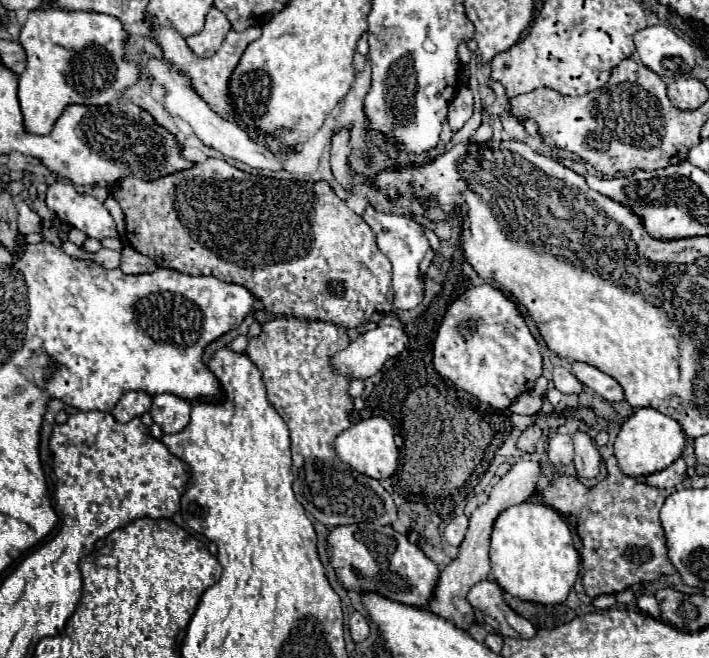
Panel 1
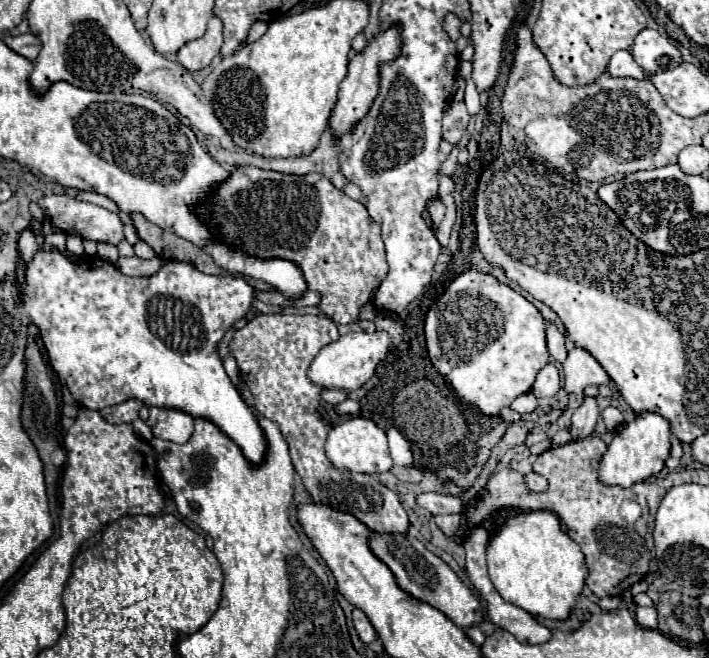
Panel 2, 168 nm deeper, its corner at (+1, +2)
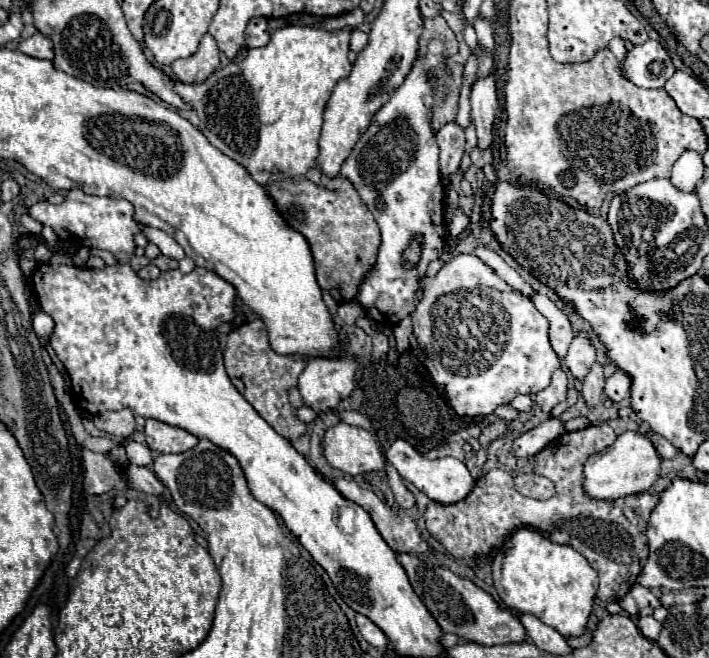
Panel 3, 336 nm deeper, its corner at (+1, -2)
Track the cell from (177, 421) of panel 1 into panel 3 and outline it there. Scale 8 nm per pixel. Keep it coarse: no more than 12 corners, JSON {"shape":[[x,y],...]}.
{"shape":[[146,420],[148,446],[158,454],[186,452],[198,444],[188,430]]}

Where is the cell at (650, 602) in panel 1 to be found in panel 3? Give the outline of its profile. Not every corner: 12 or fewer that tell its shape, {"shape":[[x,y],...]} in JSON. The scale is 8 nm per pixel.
{"shape":[[652,616],[638,620],[646,638],[658,640],[662,624]]}

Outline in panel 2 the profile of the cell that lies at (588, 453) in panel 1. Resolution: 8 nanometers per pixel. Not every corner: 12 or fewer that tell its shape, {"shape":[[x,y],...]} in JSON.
{"shape":[[586,396],[572,416],[572,438],[592,434],[600,410]]}

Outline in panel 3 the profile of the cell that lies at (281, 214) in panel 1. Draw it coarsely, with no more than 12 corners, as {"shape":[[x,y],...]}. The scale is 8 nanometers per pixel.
{"shape":[[310,180],[264,188],[306,238],[318,286],[358,296],[380,248],[354,186]]}

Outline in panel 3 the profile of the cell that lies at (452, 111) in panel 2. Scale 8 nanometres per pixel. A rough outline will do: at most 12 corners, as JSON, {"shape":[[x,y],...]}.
{"shape":[[448,122],[436,132],[442,176],[458,170],[464,128]]}

